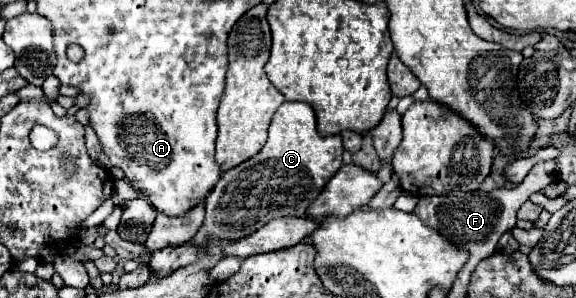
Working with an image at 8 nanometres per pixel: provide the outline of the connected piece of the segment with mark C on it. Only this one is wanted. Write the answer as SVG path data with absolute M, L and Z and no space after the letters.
M284 102L276 110L276 114L270 122L268 140L266 140L264 148L256 156L252 156L250 160L234 166L232 170L222 172L218 184L208 194L208 198L206 198L206 218L204 218L202 228L194 236L196 244L206 244L210 234L224 238L224 240L238 240L242 236L248 236L250 232L256 232L258 228L262 228L264 224L268 224L274 218L304 216L308 206L318 196L314 192L320 192L326 186L326 182L342 166L342 152L344 152L344 148L342 148L340 136L322 138L318 134L314 110L306 102Z

